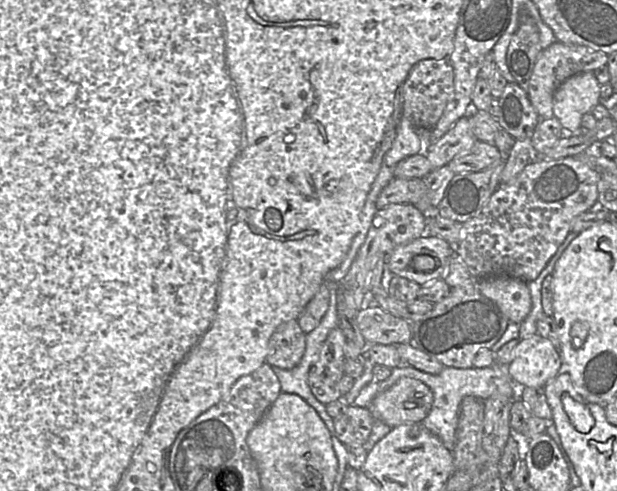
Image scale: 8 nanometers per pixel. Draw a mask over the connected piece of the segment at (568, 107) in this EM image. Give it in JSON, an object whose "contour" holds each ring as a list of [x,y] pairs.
{"contour":[[[587,71],[573,75],[556,89],[553,113],[565,134],[584,132],[582,117],[600,103],[600,87],[594,71]]]}

